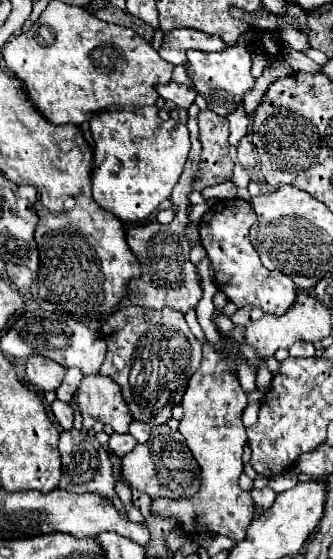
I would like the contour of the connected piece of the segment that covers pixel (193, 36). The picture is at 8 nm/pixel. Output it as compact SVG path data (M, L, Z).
M173 29L167 31L163 37L163 45L159 49L159 55L173 63L179 65L179 49L189 51L189 49L199 49L199 51L223 51L227 45L217 37L217 35L209 35L197 29Z

